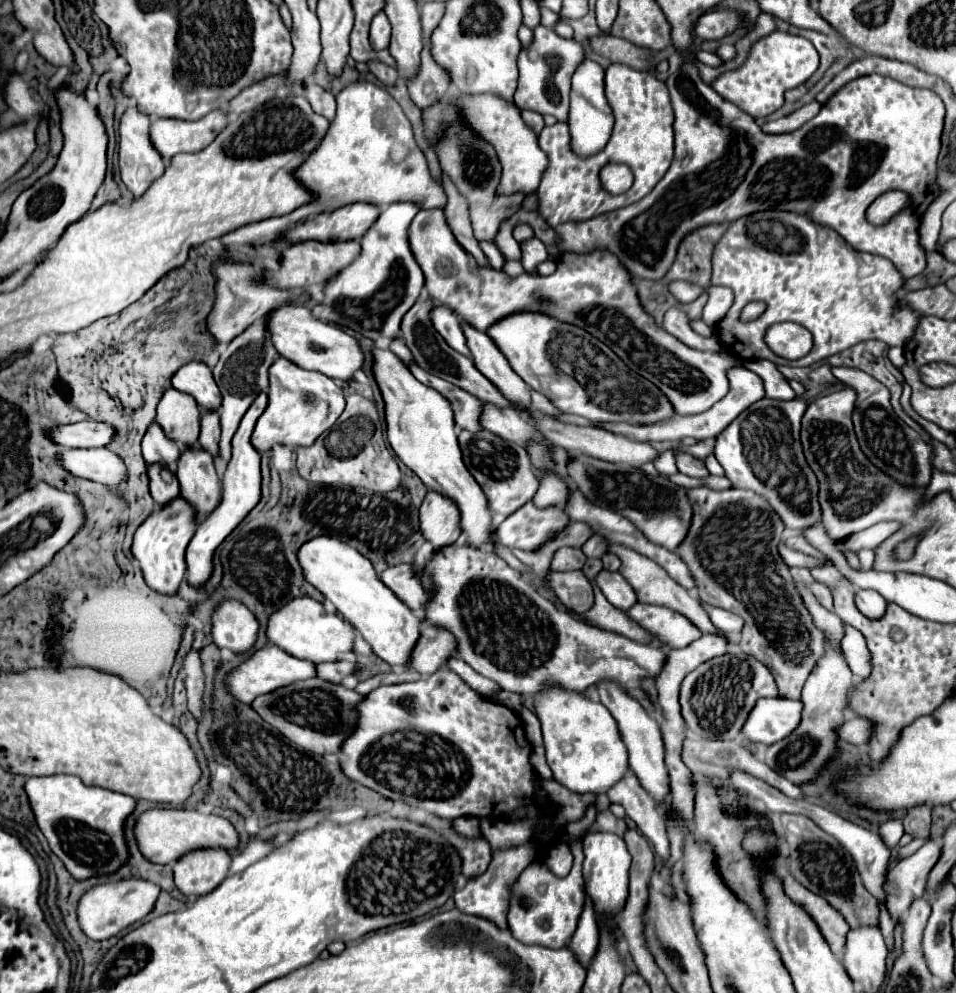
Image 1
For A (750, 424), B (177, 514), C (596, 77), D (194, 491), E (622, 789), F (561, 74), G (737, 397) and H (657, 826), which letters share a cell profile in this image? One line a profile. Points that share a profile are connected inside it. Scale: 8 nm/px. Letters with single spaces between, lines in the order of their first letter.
A
B
C
D
E H
F
G

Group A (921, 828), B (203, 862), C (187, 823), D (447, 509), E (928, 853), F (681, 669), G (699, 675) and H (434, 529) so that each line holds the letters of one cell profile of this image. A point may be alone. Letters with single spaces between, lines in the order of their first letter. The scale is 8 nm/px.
A
B
C
D H
E
F
G

